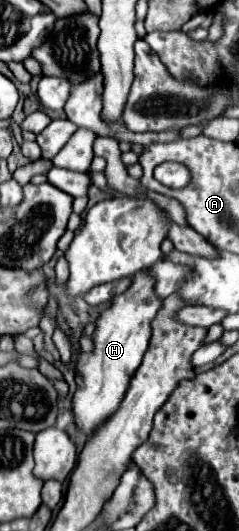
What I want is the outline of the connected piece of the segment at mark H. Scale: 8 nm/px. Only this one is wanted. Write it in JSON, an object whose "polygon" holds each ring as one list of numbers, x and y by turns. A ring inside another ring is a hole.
{"polygon":[[142,269,132,275,130,287,112,299,112,305,100,313,96,321,96,331,92,335,94,349,90,353,80,353,76,361,76,393,72,397,72,413,74,423,88,437,104,425,106,417,118,411,120,401,128,389,128,383,138,369,150,337,152,337,152,319,162,307,162,299,154,291,154,277,148,273,150,269]]}

